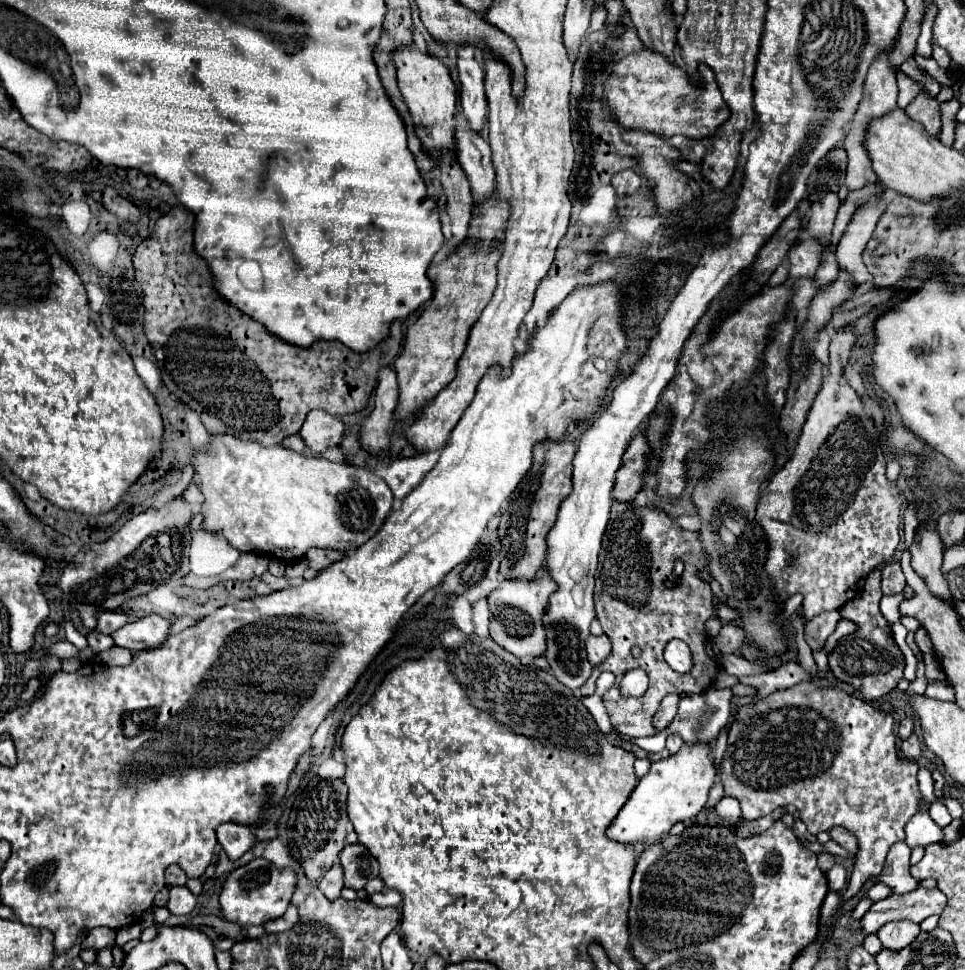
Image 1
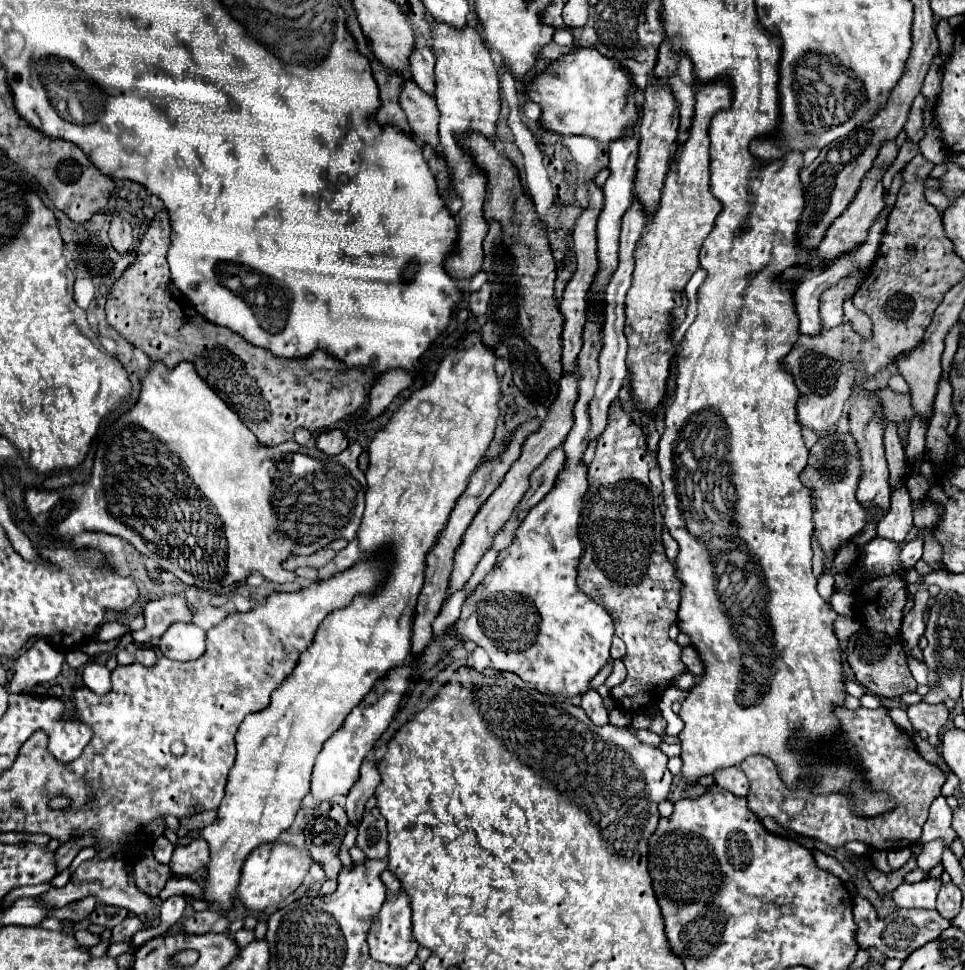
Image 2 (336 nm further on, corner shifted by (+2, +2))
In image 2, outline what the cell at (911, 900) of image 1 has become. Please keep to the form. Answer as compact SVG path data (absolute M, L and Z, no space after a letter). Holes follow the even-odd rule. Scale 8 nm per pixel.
M928 878L916 884L900 884L892 896L900 908L928 908L936 906L936 896L942 886L940 878Z

